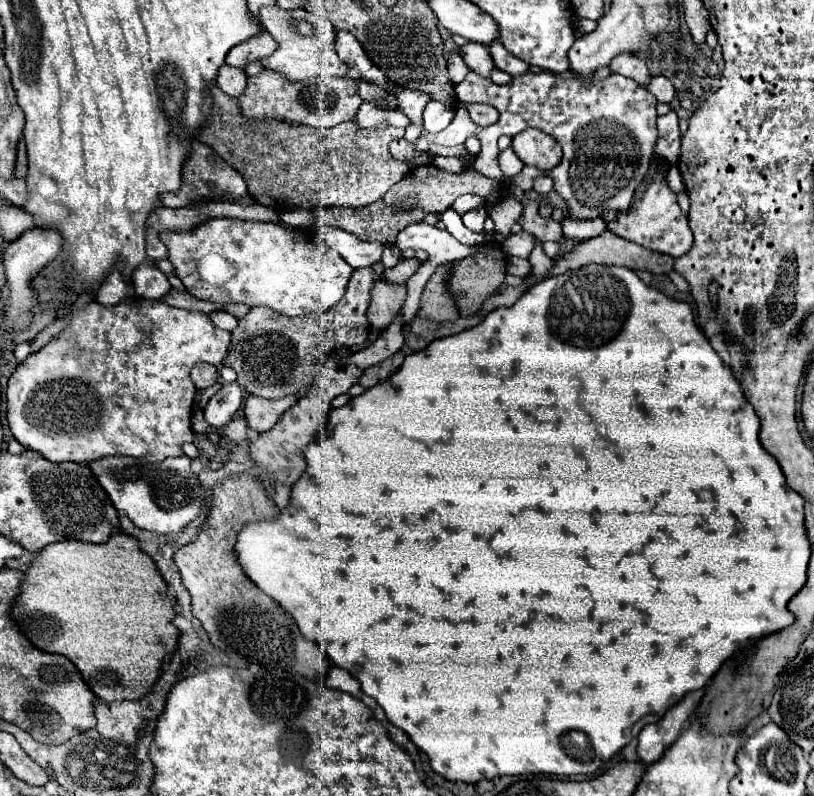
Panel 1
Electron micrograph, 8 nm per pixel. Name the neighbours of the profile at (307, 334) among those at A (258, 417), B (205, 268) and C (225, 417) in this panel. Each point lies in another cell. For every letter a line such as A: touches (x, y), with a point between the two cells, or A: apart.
A: touches (268, 398)
B: touches (310, 312)
C: touches (240, 387)

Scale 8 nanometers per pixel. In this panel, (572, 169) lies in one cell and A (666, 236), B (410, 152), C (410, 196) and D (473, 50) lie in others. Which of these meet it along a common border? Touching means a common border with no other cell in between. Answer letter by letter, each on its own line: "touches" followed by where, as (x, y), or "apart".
A: touches (628, 208)
B: touches (419, 149)
C: touches (486, 176)
D: touches (478, 74)

